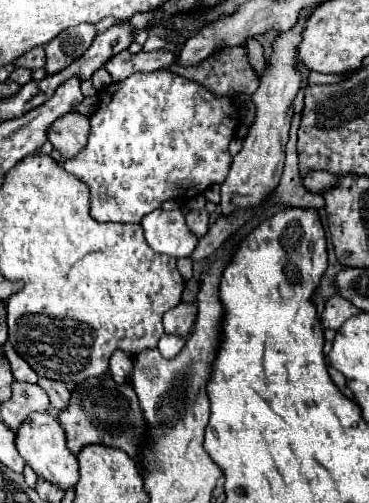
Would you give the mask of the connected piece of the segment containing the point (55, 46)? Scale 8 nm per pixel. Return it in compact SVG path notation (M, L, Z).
M77 25L73 29L65 29L61 37L49 41L49 45L45 45L47 75L59 73L65 67L69 67L75 59L79 59L89 49L95 35L95 25Z

